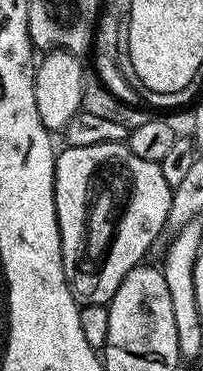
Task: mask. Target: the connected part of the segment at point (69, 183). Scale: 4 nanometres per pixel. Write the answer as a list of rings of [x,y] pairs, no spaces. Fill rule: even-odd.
[[[104,142],[96,146],[76,146],[75,148],[66,146],[57,153],[54,161],[54,201],[56,202],[56,218],[58,219],[58,229],[62,239],[62,269],[66,275],[66,280],[70,283],[70,293],[74,295],[79,305],[83,304],[104,304],[108,305],[117,292],[117,288],[124,280],[125,276],[136,265],[139,265],[145,258],[146,252],[151,248],[154,239],[166,228],[166,219],[170,209],[170,194],[172,189],[161,174],[160,164],[153,164],[144,158],[136,158],[132,150],[125,143]]]

